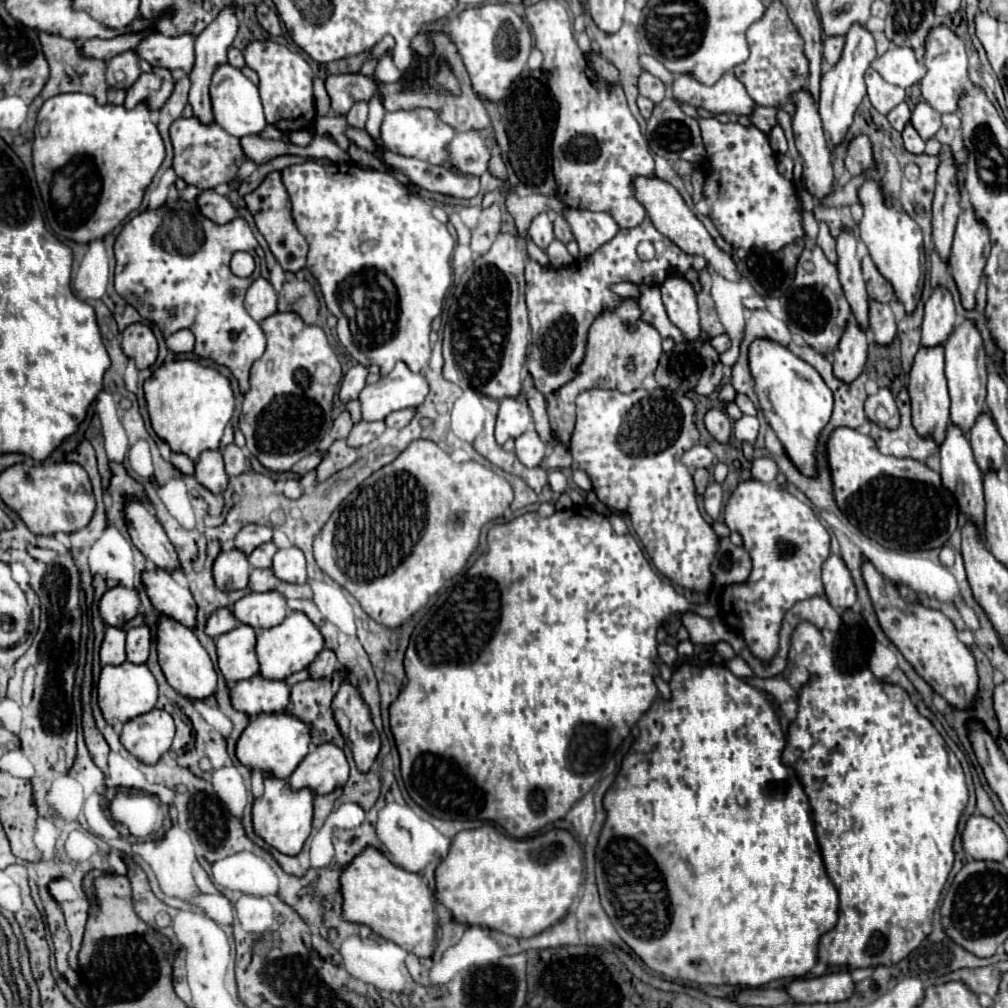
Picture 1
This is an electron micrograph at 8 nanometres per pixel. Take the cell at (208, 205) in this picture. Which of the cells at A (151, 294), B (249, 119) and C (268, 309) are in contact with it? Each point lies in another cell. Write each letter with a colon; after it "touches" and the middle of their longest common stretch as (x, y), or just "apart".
A: touches (210, 219)
B: apart
C: apart

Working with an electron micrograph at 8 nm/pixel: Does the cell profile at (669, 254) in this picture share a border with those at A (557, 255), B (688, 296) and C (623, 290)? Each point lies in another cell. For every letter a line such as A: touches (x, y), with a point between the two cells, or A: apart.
A: touches (561, 266)
B: touches (670, 275)
C: touches (619, 283)

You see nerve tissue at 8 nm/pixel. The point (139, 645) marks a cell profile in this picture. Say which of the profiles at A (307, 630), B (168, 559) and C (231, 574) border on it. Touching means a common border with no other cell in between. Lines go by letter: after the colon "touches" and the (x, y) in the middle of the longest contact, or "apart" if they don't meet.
A: apart
B: apart
C: apart

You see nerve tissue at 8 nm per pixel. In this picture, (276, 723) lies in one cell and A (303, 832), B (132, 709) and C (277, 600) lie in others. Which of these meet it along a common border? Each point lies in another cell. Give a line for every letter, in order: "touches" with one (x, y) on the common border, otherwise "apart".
A: touches (274, 777)
B: apart
C: apart

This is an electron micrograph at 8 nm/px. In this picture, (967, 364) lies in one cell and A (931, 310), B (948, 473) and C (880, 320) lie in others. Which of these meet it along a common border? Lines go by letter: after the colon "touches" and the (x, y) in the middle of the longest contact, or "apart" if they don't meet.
A: touches (950, 334)
B: touches (958, 428)
C: apart

